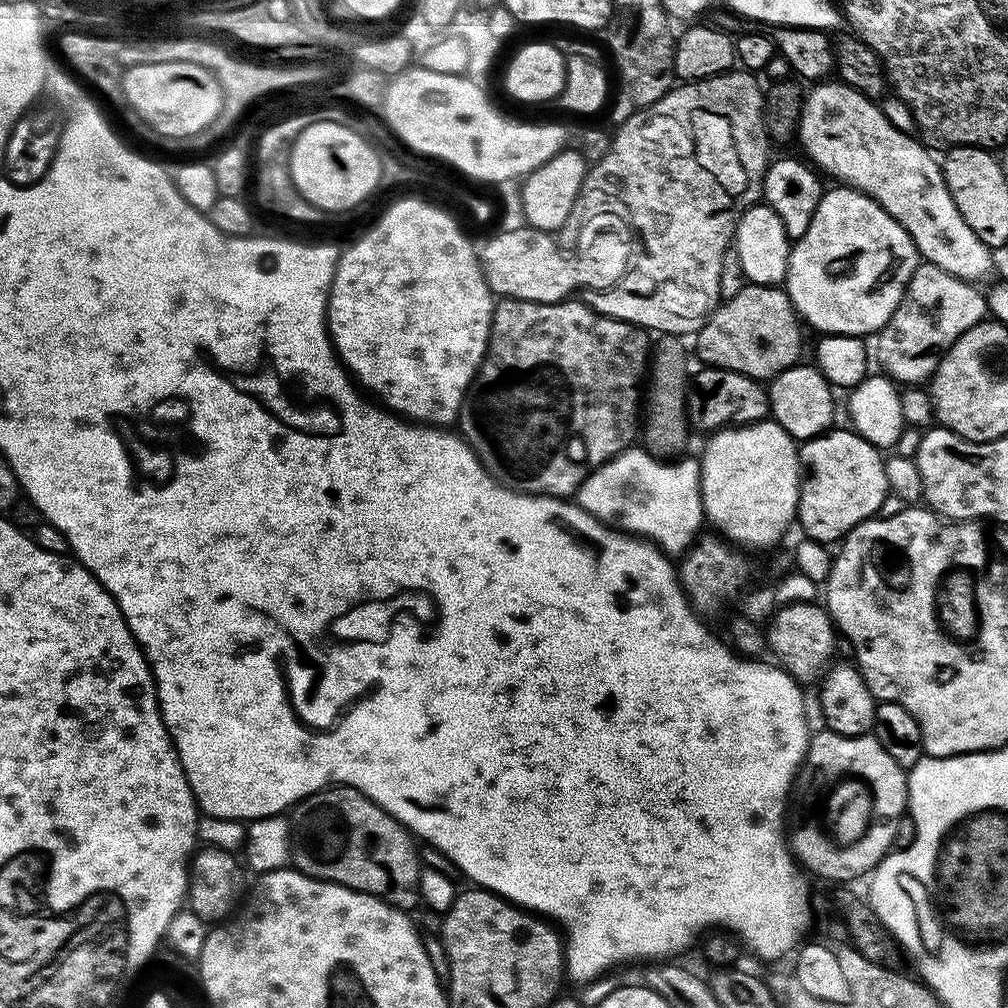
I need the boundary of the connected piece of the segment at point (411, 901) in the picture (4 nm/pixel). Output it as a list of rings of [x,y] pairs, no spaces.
[[[329,786],[315,792],[313,796],[307,796],[291,809],[290,827],[290,860],[295,871],[305,872],[316,880],[325,880],[327,884],[341,884],[344,888],[373,896],[391,908],[412,910],[416,903],[421,903],[422,867],[420,868],[420,856],[416,853],[417,841],[385,808],[378,806],[357,788]]]

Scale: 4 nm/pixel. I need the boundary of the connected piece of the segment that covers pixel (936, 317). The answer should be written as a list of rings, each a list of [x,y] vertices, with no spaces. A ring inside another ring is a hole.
[[[927,262],[921,263],[914,270],[910,282],[906,286],[904,296],[900,299],[900,304],[894,310],[894,314],[884,323],[884,327],[875,333],[876,352],[874,348],[874,360],[881,364],[883,371],[897,385],[900,386],[920,386],[931,377],[936,371],[940,360],[948,353],[948,348],[960,335],[970,326],[980,323],[985,319],[988,312],[988,302],[983,291],[979,292],[979,287],[973,286],[969,281],[960,280],[956,276],[951,276],[946,270]]]

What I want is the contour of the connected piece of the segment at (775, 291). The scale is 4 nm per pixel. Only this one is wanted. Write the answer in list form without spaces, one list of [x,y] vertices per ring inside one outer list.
[[[751,282],[745,285],[729,300],[727,297],[695,333],[696,352],[700,355],[701,365],[725,368],[751,380],[768,382],[801,359],[802,324],[783,287]]]

